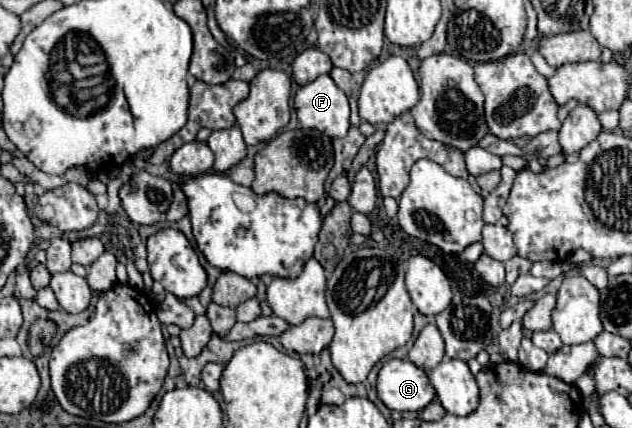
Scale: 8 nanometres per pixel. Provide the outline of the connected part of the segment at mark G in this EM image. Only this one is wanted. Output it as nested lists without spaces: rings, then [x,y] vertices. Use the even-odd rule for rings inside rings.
[[[407,359],[387,361],[377,375],[377,395],[391,411],[421,411],[435,397],[423,369]]]

